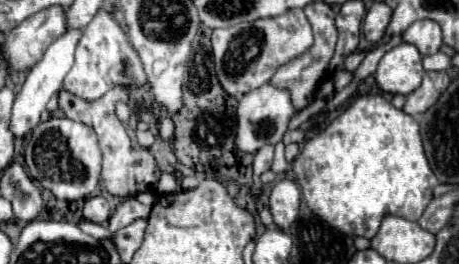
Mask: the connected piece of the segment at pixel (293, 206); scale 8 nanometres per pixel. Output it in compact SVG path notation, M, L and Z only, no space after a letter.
M279 181L269 195L269 211L279 229L289 229L299 215L299 187L295 181Z

